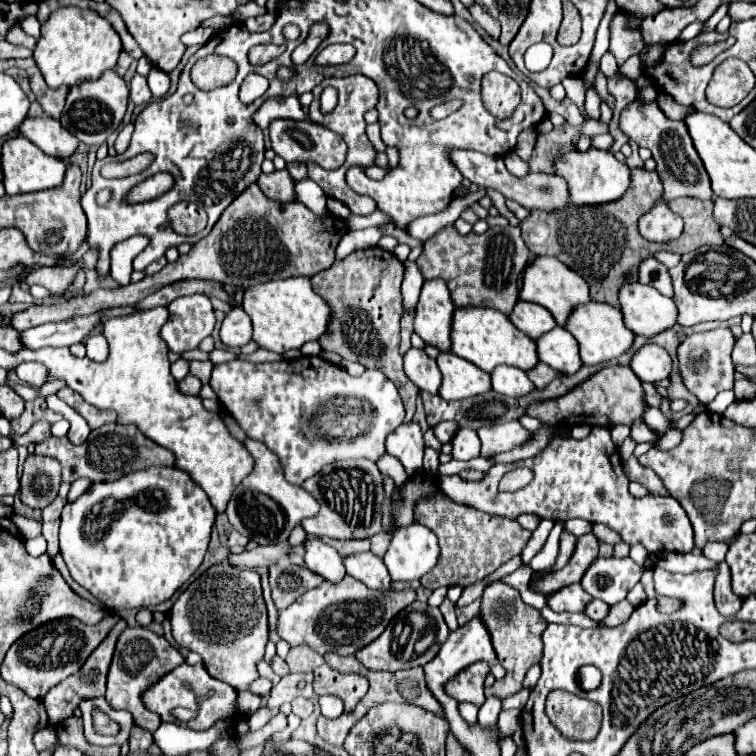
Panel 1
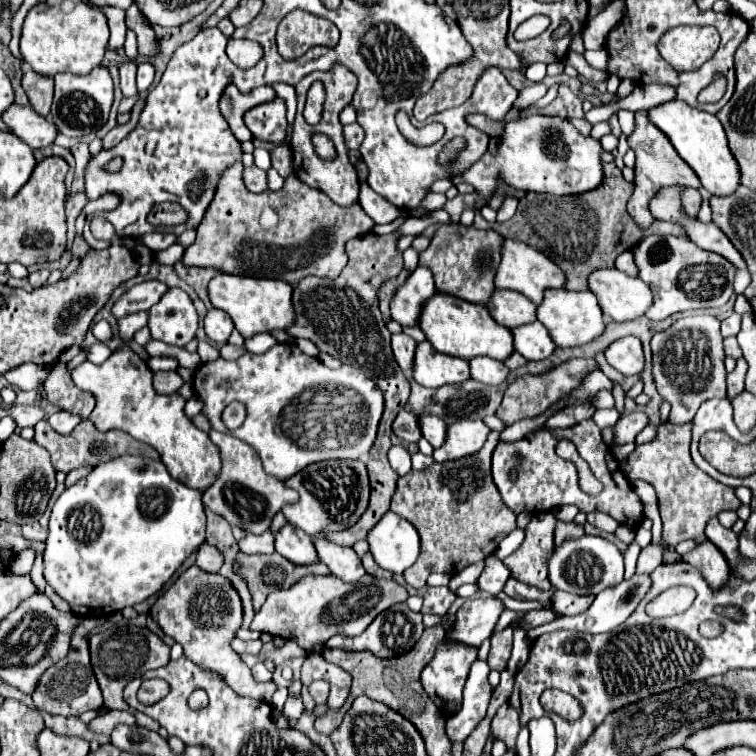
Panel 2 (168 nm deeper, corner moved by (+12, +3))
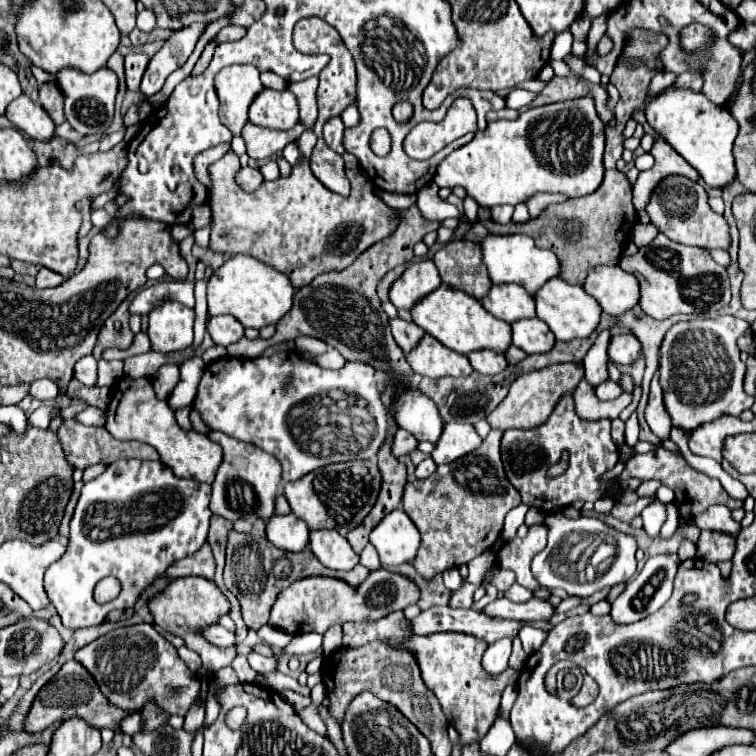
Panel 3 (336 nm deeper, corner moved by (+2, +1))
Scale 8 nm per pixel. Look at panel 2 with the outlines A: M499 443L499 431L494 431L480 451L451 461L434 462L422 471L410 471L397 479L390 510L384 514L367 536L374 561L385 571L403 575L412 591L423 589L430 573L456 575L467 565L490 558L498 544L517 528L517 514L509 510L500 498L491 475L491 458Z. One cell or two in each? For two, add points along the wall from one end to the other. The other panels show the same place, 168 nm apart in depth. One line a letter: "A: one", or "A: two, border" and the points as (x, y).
A: two, border (390, 510), (405, 518), (413, 526), (419, 537), (420, 549), (417, 557), (403, 574)

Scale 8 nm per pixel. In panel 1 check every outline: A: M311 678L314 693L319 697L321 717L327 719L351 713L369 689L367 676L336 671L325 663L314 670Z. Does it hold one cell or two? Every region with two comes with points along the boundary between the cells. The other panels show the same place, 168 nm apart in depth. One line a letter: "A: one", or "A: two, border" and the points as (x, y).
A: two, border (319, 697), (325, 695), (334, 696), (343, 705), (343, 712)

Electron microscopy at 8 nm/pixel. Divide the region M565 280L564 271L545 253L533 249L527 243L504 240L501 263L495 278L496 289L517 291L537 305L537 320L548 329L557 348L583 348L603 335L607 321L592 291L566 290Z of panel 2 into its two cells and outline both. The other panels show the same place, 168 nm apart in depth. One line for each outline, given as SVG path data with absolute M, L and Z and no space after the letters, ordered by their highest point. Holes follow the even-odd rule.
M513 239L504 240L504 246L501 248L501 263L495 278L496 289L517 291L538 306L544 300L544 292L547 289L565 289L565 280L564 271L560 270L560 267L545 253L533 249L527 243Z
M547 289L544 300L537 306L537 320L542 323L552 337L557 348L583 348L603 335L607 321L602 314L598 298L592 291L570 291Z

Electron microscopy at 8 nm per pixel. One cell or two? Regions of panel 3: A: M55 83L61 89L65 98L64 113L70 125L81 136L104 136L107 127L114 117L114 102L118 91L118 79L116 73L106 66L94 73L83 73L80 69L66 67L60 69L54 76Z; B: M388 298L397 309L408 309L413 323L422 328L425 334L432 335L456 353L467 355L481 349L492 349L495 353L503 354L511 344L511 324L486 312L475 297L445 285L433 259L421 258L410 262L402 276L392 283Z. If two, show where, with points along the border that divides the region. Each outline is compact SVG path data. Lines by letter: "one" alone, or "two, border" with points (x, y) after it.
A: one
B: two, border (442, 282), (425, 295), (408, 309)

